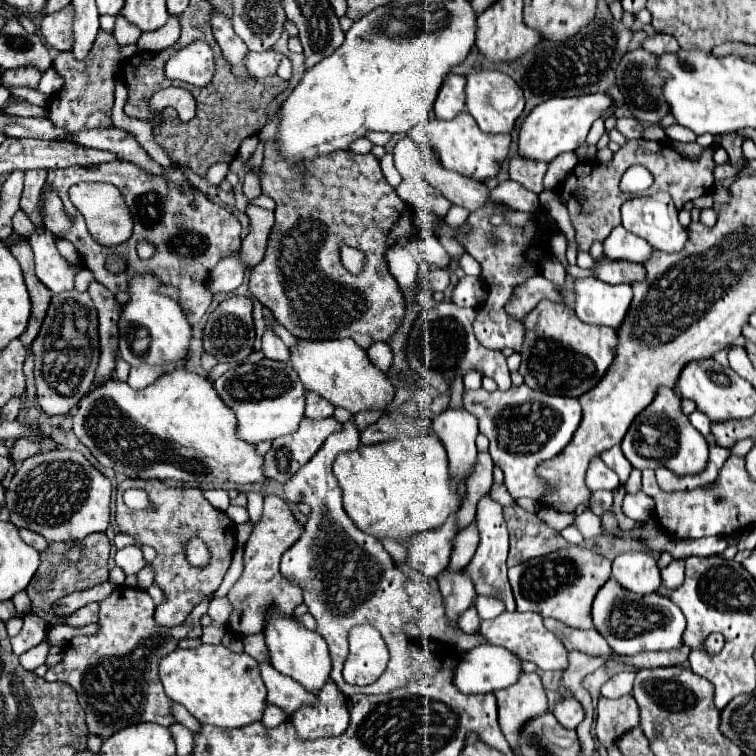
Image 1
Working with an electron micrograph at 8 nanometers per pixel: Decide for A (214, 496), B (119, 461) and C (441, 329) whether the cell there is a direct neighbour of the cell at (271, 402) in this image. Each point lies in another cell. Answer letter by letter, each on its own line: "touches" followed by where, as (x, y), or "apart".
A: apart
B: touches (234, 417)
C: apart

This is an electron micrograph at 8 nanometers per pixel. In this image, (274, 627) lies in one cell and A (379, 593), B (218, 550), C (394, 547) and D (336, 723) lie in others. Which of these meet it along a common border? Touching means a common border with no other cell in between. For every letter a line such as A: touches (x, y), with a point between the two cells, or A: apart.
A: touches (328, 651)
B: apart
C: apart
D: touches (322, 686)

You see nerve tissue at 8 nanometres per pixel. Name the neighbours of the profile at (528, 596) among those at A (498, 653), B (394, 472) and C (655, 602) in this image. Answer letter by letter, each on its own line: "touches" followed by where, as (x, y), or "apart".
A: apart
B: apart
C: touches (592, 604)

